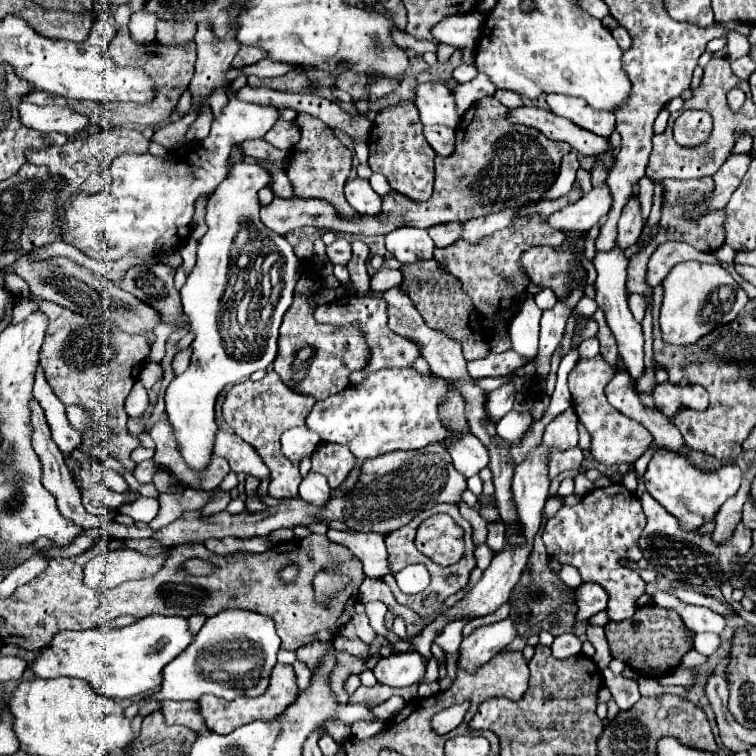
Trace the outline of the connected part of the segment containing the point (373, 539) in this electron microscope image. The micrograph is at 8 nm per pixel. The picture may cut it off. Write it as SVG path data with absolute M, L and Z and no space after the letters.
M328 529L326 537L334 543L346 545L364 565L366 577L380 579L388 569L388 553L384 545L384 535L380 533L344 533Z

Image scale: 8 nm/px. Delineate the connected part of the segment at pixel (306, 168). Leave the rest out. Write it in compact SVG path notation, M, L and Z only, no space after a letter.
M298 113L296 115L296 123L300 127L300 141L290 151L292 155L290 155L288 167L286 167L286 175L288 175L288 179L294 185L294 195L296 197L316 197L316 199L324 199L324 201L328 201L328 203L332 203L336 207L336 211L338 211L338 215L342 219L358 219L360 215L346 203L344 193L342 193L342 189L346 185L346 179L348 179L350 171L352 171L352 153L336 139L334 131L320 119L314 119L308 113Z

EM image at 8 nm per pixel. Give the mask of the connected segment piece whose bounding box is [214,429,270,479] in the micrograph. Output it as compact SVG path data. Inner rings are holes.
M220 429L216 431L216 435L214 435L214 455L224 457L230 463L230 469L236 471L236 473L254 475L258 479L270 477L270 471L262 463L260 455L234 433L220 433Z

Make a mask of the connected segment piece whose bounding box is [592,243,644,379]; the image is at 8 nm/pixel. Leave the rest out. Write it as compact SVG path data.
M616 243L616 247L612 247L610 251L598 251L596 249L596 255L594 255L592 263L594 263L596 271L598 271L598 279L596 279L596 303L598 303L598 307L606 315L606 323L608 323L608 327L612 329L612 333L616 337L618 353L624 359L628 373L634 379L638 379L642 375L642 369L644 369L644 361L642 361L642 357L644 357L644 351L642 351L644 337L642 337L642 327L632 317L628 301L626 301L626 297L628 297L628 293L626 293L626 265L628 265L628 259L624 255L624 249L618 247L618 243Z

